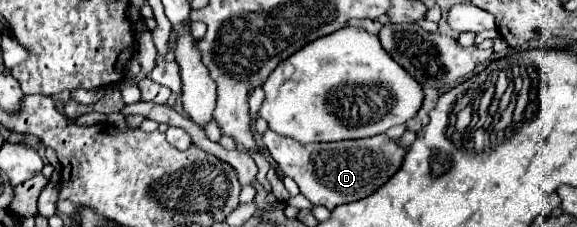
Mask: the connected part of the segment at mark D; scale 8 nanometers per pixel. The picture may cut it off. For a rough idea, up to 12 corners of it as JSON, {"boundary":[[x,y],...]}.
{"boundary":[[388,136],[262,142],[328,210],[378,190],[406,150]]}

